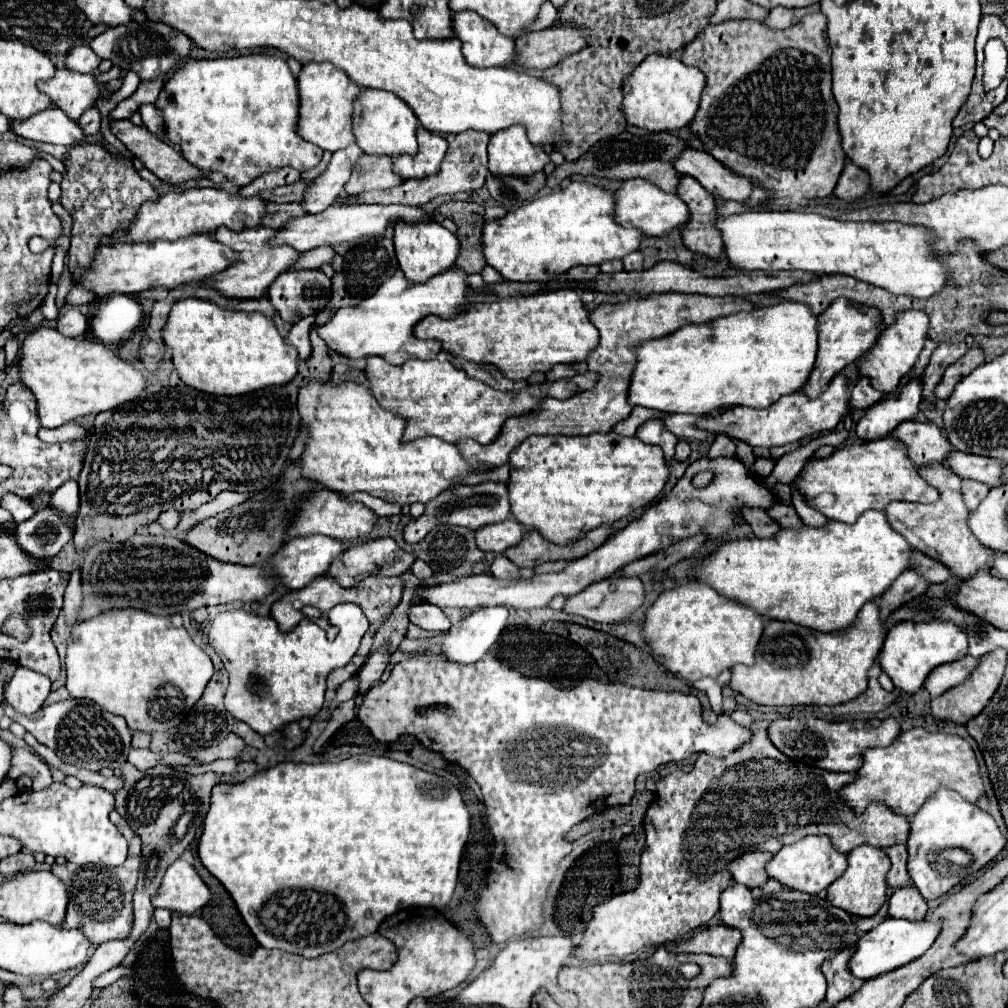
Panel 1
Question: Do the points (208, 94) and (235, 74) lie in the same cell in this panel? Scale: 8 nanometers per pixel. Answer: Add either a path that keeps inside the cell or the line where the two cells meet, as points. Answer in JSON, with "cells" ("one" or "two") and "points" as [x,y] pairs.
{"cells":"one","points":[[218,80]]}

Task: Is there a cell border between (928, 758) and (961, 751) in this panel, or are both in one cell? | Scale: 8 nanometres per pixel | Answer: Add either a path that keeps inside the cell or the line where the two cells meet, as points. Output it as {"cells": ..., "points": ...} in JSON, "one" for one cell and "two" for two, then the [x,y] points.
{"cells":"one","points":[[956,755]]}

